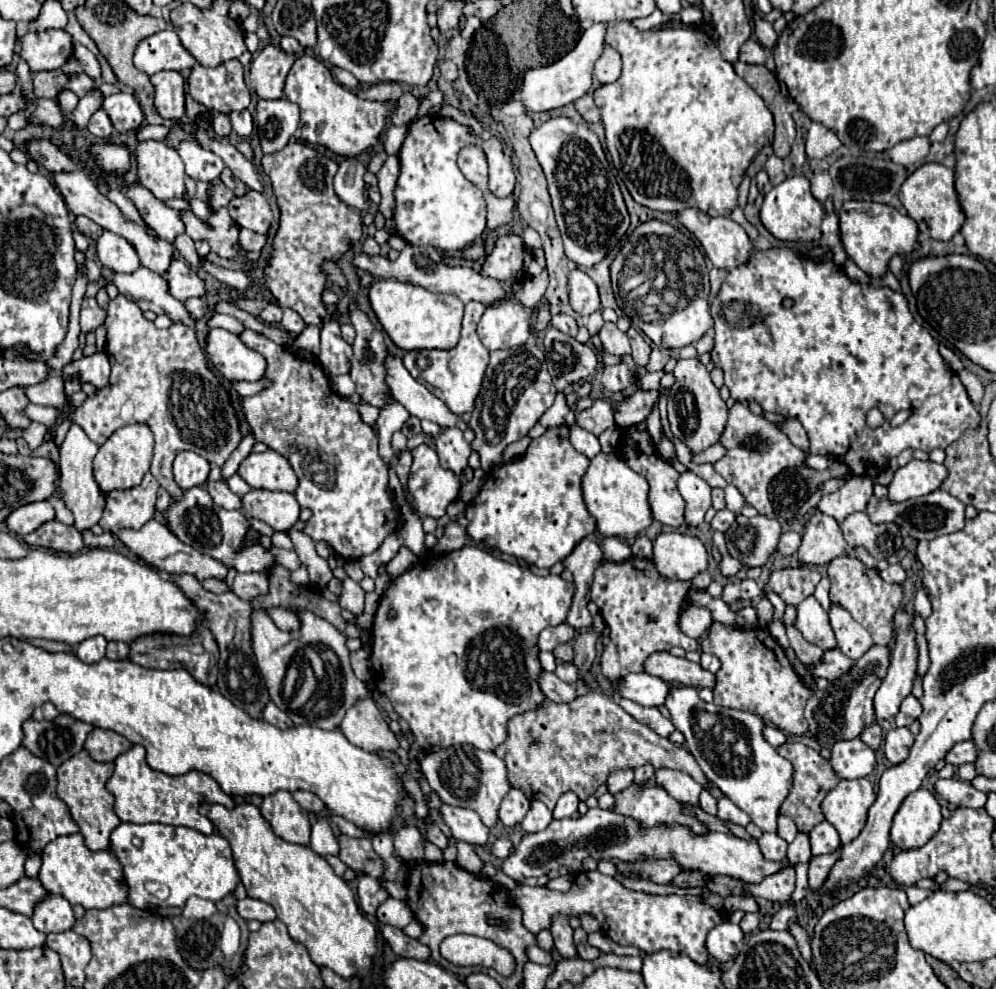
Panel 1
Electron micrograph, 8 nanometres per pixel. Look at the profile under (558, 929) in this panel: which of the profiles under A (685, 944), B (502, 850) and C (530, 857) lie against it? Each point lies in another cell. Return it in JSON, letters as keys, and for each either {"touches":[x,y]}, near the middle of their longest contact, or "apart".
{"A":{"touches":[553,915]},"B":"apart","C":"apart"}

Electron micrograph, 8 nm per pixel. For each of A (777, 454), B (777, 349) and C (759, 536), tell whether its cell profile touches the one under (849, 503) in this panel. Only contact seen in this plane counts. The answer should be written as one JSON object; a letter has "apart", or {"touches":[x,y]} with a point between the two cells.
{"A":"apart","B":{"touches":[863,474]},"C":"apart"}

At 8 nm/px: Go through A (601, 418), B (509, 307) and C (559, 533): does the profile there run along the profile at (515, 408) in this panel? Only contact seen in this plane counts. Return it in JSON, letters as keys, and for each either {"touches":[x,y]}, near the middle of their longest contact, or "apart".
{"A":"apart","B":{"touches":[511,346]},"C":{"touches":[494,467]}}

